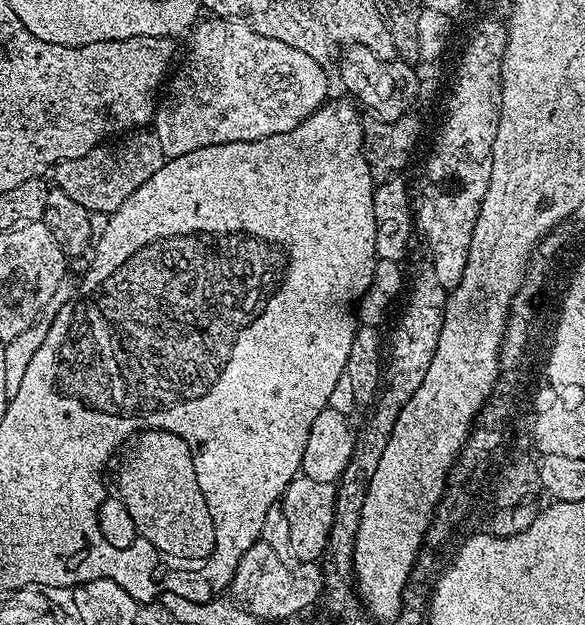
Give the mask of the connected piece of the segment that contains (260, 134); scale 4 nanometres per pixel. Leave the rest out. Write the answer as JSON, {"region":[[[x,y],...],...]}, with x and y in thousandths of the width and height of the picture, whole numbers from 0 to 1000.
{"region":[[[362,29],[357,38],[337,37],[328,54],[328,78],[301,123],[299,115],[292,123],[287,155],[272,162],[263,181],[263,210],[270,227],[277,227],[282,251],[316,250],[352,234],[427,227],[494,211],[562,158],[561,122],[544,98],[475,61],[441,54],[409,29]]]}

